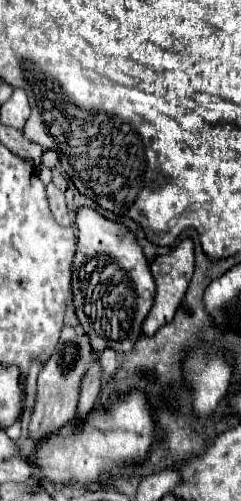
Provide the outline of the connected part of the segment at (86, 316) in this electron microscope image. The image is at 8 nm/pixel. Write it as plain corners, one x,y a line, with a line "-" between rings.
79,207
75,215
77,255
73,259
73,305
83,333
91,337
95,351
113,349
127,353
141,337
141,323
155,297
155,281
149,263
135,237
121,223
109,221
95,209

